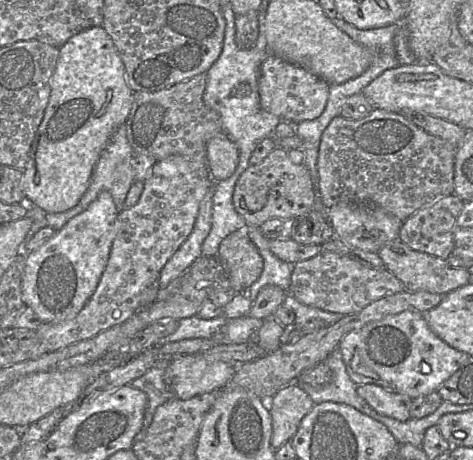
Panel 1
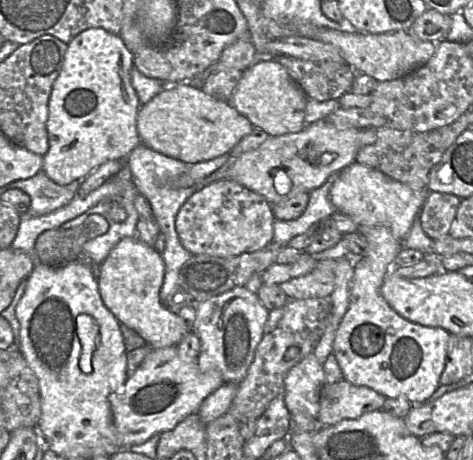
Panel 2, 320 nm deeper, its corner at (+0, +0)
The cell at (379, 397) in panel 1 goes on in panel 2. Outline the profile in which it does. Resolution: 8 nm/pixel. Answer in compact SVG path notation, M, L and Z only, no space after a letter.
M345 379L326 383L320 393L318 421L322 426L331 426L342 420L357 419L365 413L381 410L386 398L367 386L357 386Z

